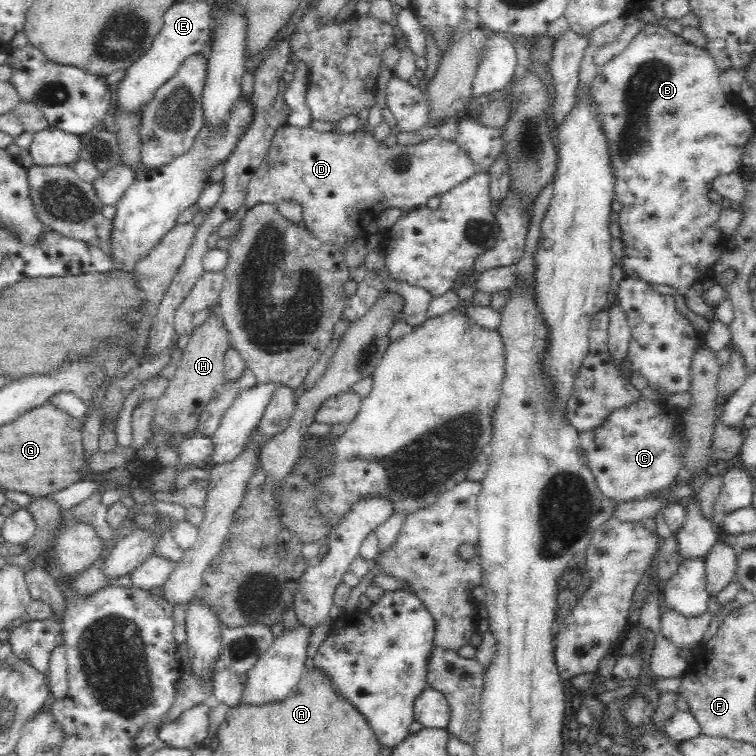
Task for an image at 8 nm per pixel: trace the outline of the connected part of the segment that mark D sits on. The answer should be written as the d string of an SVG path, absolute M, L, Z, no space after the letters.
M284 124L274 131L264 160L254 170L244 203L250 208L259 202L279 203L292 199L302 205L306 229L322 242L334 243L344 250L346 240L366 237L366 226L389 206L399 206L402 210L426 206L430 196L442 195L476 173L476 163L468 150L439 135L416 145L388 147L376 142L367 129L340 134Z

